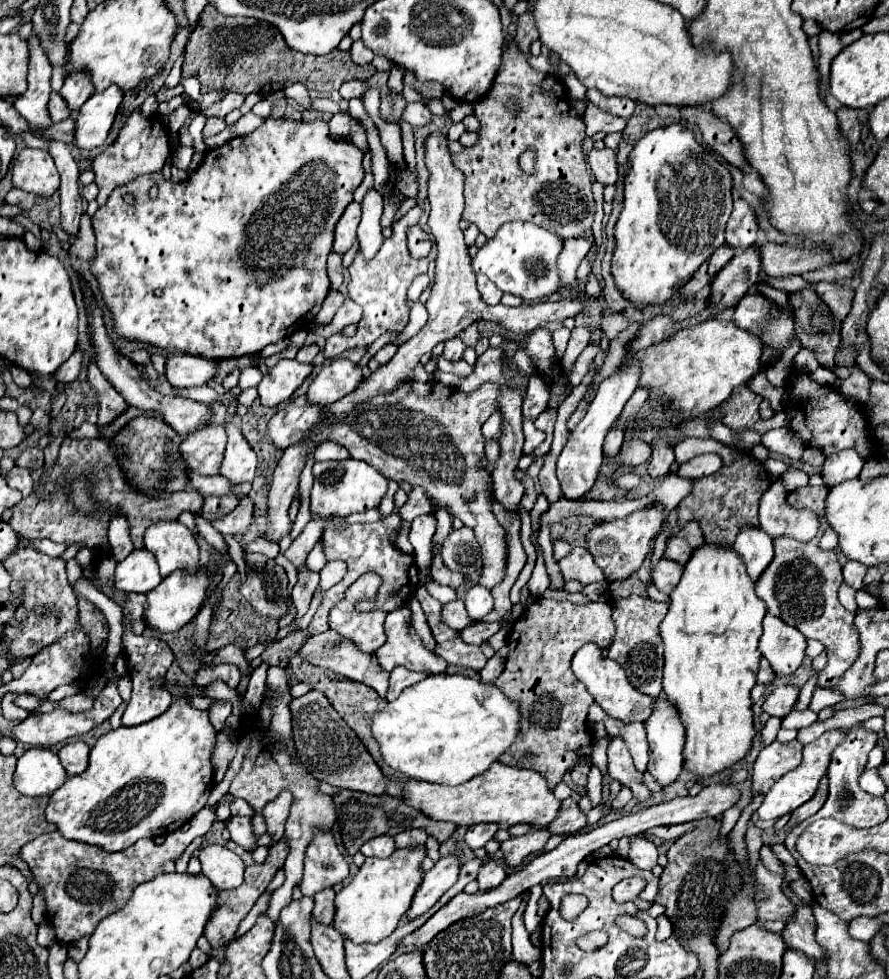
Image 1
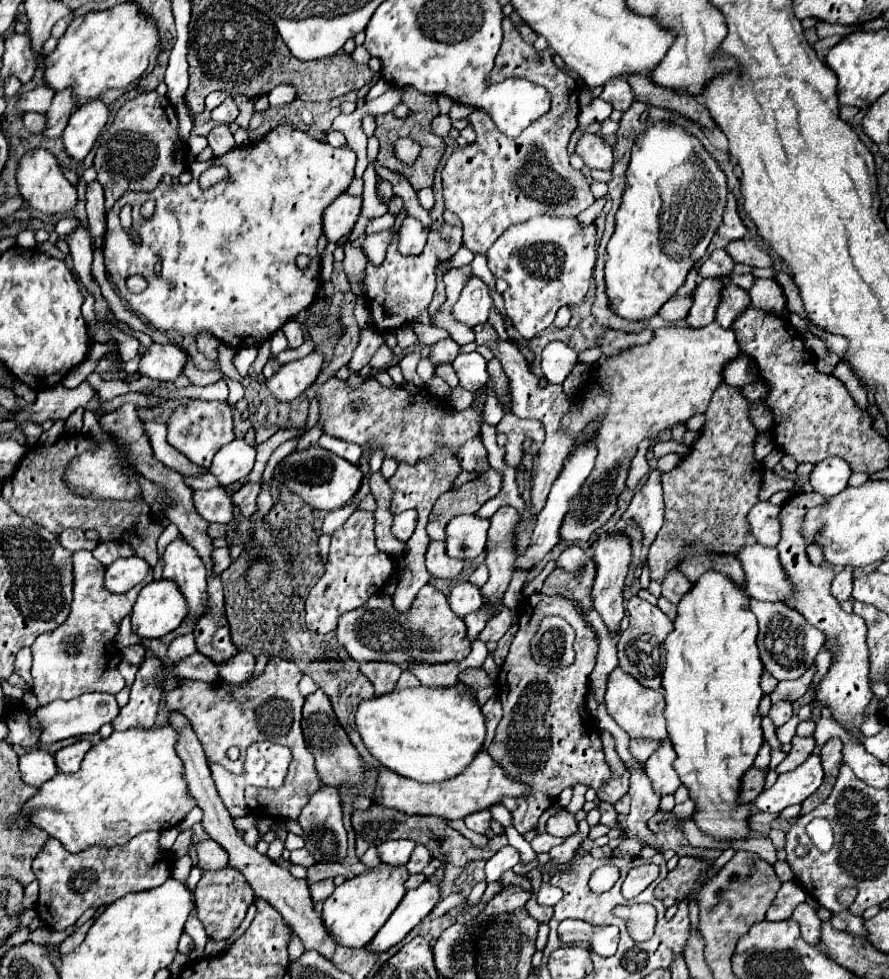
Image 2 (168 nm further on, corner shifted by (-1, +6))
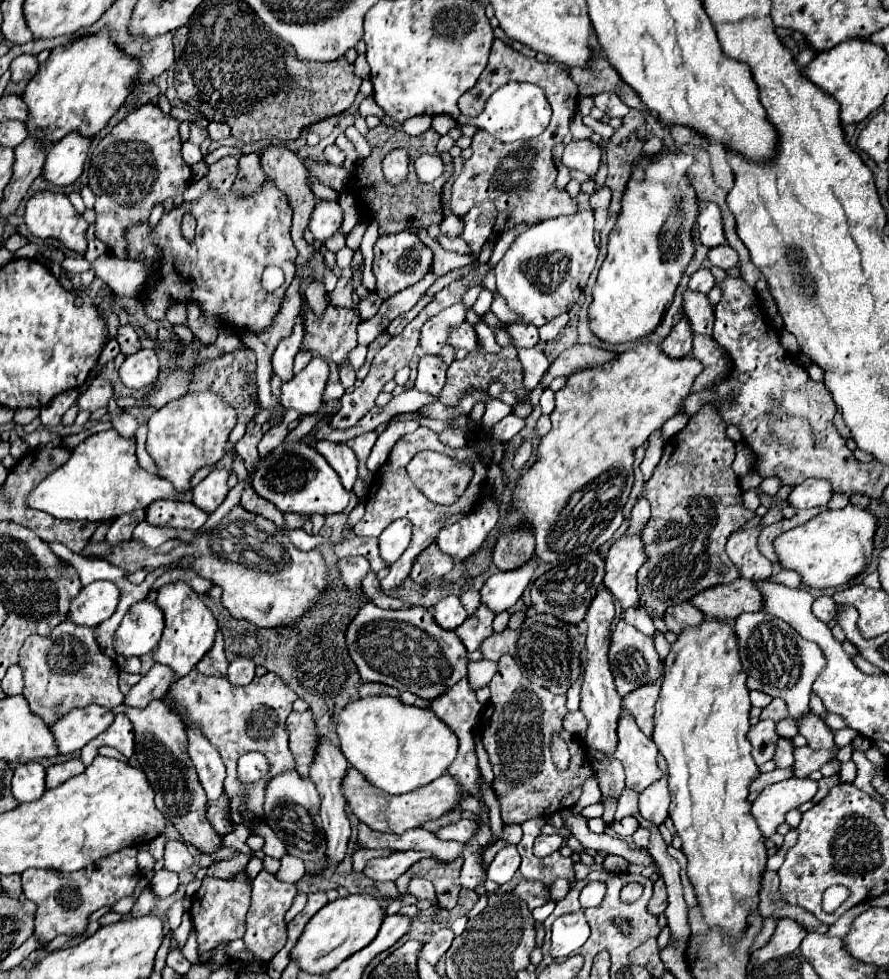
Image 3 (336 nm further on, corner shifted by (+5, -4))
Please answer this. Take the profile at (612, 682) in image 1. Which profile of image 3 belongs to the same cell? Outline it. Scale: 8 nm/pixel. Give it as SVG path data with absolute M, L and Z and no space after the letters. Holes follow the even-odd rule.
M621 714L617 726L617 748L609 758L617 758L625 768L625 784L635 792L645 790L655 780L663 778L665 774L657 768L657 746L651 738L647 738L637 722L633 722L631 714Z

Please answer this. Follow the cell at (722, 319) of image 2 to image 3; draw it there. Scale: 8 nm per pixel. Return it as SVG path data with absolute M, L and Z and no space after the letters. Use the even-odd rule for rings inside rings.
M685 290L683 312L691 320L691 328L695 334L711 336L715 316L713 316L713 304L709 302L707 294L697 294L693 290Z

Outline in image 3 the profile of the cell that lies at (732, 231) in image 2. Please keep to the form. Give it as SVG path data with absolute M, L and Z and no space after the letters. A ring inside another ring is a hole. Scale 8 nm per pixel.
M709 202L697 220L697 234L703 246L721 246L725 244L725 232L723 232L723 220L721 220L721 210L715 202Z

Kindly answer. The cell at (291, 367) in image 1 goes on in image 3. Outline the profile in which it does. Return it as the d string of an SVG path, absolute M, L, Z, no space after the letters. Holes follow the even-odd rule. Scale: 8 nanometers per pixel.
M315 356L293 380L281 384L281 404L285 410L297 410L301 416L315 414L323 400L329 366L323 358Z

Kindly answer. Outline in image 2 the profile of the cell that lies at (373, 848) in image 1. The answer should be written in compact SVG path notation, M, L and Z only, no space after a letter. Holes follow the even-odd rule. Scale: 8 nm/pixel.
M391 840L377 846L377 854L383 864L389 866L403 866L411 858L411 852L415 848L413 840Z

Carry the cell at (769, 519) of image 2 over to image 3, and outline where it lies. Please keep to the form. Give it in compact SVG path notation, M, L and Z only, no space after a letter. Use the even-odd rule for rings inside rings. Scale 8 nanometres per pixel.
M749 526L743 530L737 530L727 540L727 554L739 568L743 578L749 580L763 580L773 574L771 562L759 552L757 538L761 534L763 526Z

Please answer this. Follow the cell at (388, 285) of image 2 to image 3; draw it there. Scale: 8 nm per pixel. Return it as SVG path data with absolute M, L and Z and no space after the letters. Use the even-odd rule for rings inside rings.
M491 202L477 204L461 220L463 220L463 230L461 230L459 238L463 238L469 244L469 248L471 248L469 256L477 256L481 246L483 246L483 242L493 232L495 208L493 208Z

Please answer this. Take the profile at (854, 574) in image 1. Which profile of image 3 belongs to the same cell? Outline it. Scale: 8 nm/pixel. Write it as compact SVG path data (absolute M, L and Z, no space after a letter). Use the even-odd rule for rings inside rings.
M819 596L819 598L813 602L813 614L815 614L821 622L829 624L829 622L835 618L835 614L837 614L837 604L833 602L831 596Z

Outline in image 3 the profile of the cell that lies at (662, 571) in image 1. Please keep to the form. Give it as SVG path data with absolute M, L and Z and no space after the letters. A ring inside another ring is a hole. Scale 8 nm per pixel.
M681 602L677 606L671 606L671 610L665 610L663 620L669 630L679 634L685 626L699 624L703 620L703 614L691 602Z

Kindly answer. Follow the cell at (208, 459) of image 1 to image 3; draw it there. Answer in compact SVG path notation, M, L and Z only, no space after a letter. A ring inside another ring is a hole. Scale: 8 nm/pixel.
M213 392L187 394L157 410L147 426L147 452L155 460L159 474L173 482L177 490L189 488L189 478L203 466L213 466L225 456L225 442L237 424L231 404Z

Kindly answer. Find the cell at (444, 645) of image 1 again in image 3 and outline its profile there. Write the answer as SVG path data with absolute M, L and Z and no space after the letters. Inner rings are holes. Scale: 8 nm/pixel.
M371 602L363 604L345 632L349 656L363 682L381 682L397 690L409 690L433 700L449 686L467 676L467 650L453 630L441 630L423 606L405 610L383 610Z

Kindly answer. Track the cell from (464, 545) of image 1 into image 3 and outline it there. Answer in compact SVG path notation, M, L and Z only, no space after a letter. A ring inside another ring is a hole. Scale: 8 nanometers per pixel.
M483 500L479 506L473 508L467 518L443 528L437 534L437 546L451 558L465 560L483 546L487 534L495 528L497 520L499 510L493 500Z

